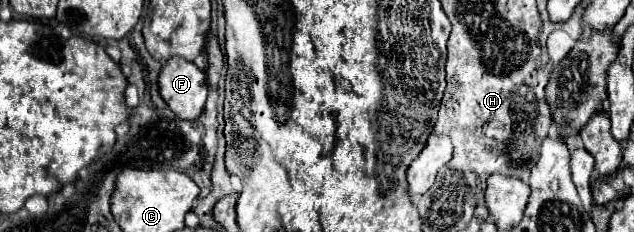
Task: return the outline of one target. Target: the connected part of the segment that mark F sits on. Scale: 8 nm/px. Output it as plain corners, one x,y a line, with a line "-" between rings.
170,57
158,77
160,95
168,107
186,121
194,121
204,111
208,97
206,73
182,57

